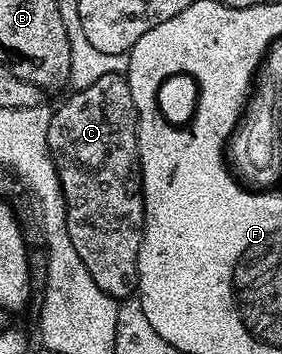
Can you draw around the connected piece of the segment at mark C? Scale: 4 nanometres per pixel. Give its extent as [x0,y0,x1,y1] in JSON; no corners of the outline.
[48,73,146,300]

